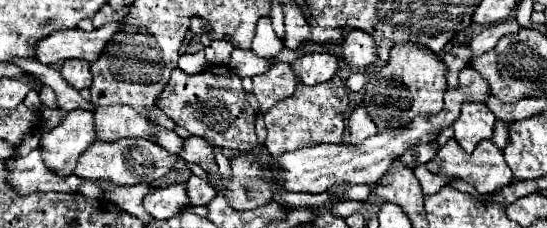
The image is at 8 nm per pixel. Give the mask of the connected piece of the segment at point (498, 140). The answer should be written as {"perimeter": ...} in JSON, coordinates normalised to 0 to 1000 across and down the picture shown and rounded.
{"perimeter":[[[909,531],[905,539],[905,575],[901,575],[901,636],[909,636],[912,654],[923,654],[923,636],[927,636],[927,557],[923,557],[923,539],[920,531]]]}

